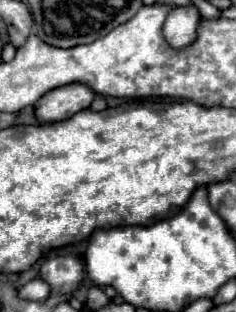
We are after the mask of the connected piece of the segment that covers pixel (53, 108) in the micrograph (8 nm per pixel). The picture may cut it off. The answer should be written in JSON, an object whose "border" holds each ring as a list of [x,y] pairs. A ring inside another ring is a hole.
{"border":[[[81,82],[65,84],[65,86],[49,90],[39,100],[35,114],[37,114],[39,122],[47,122],[47,124],[67,120],[73,114],[77,114],[79,110],[89,108],[89,104],[95,100],[95,96],[97,94],[87,84],[81,84]]]}

